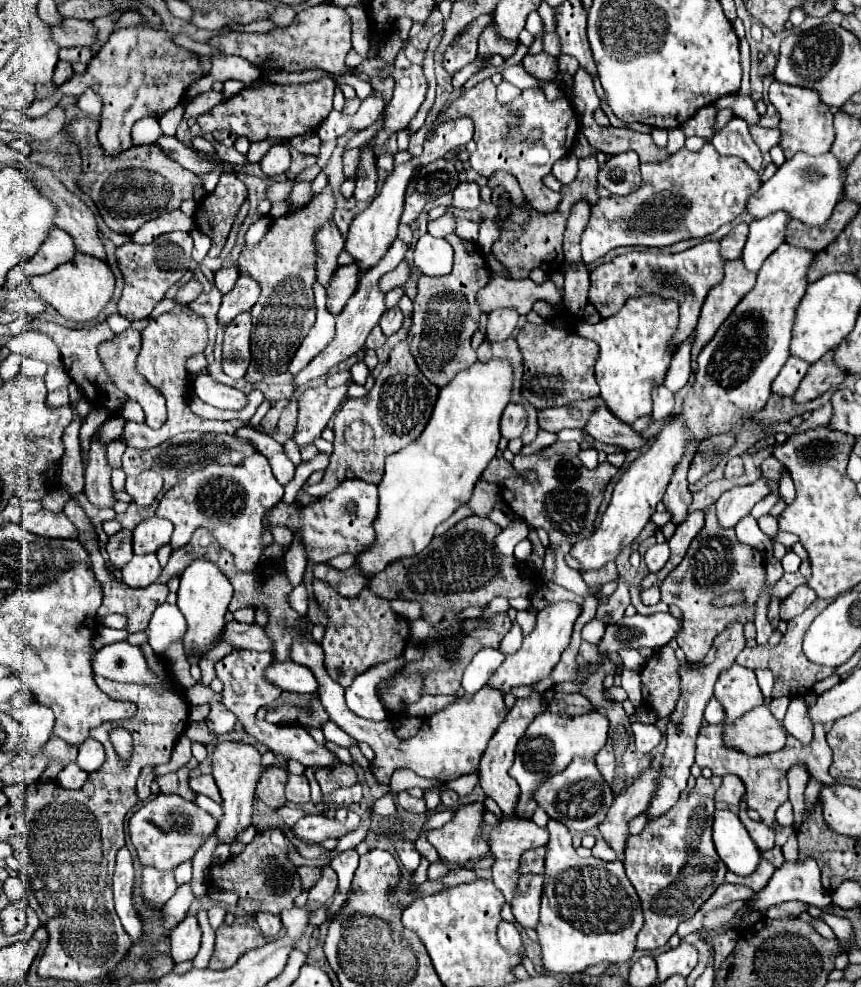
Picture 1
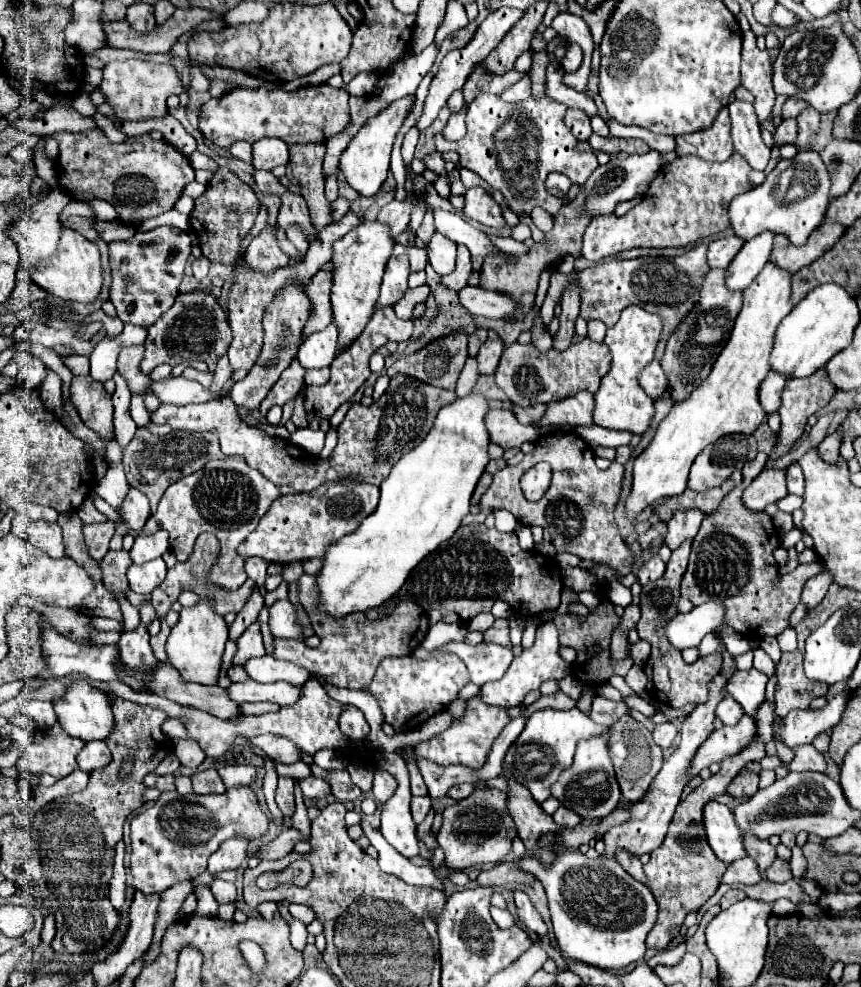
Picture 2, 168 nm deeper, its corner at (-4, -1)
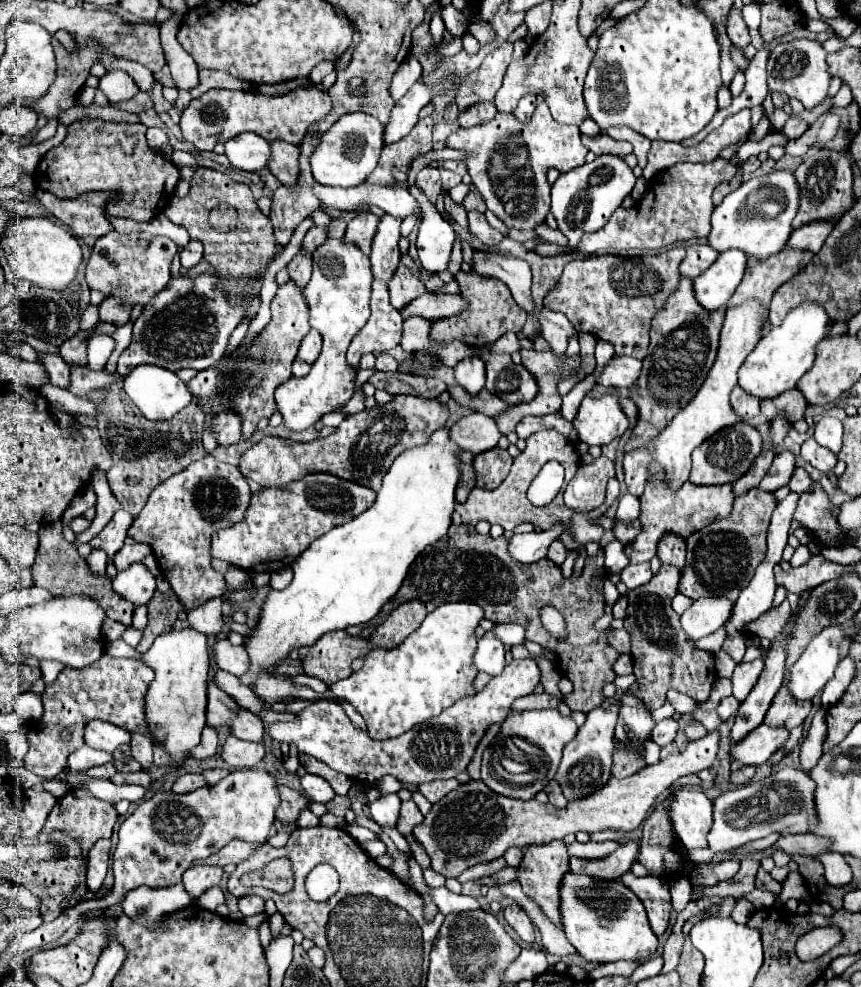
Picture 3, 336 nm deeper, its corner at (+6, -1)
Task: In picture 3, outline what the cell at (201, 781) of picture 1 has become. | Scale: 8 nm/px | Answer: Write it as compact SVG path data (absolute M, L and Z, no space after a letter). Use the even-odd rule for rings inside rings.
M187 773L187 775L181 775L177 781L175 781L175 785L173 785L173 793L191 793L191 791L195 791L195 789L199 789L199 787L205 787L207 783L205 783L205 779L203 779L203 775L197 775L197 773Z

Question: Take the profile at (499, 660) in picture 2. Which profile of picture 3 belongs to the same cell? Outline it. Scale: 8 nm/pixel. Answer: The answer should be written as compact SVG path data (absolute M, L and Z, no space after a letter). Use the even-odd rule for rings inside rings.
M485 633L479 639L479 647L473 659L479 671L485 671L489 675L499 675L505 667L505 647L493 633Z

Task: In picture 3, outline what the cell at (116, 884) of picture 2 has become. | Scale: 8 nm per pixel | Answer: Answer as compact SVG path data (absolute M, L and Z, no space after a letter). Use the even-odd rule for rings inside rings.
M99 839L99 843L95 843L89 851L89 859L87 859L87 887L89 891L97 893L103 885L103 879L107 875L109 869L109 847L111 847L111 839Z

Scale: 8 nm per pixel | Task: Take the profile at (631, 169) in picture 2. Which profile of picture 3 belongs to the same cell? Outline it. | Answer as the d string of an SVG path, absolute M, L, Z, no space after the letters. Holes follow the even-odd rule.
M599 155L593 163L561 173L551 185L551 213L557 219L559 231L569 239L569 245L575 247L583 233L599 231L609 221L611 213L619 209L623 199L633 191L635 181L631 167L615 155Z

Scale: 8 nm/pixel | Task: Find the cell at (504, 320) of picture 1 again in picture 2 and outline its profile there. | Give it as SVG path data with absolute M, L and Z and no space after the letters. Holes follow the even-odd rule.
M497 337L495 341L485 341L479 349L479 355L477 355L477 361L479 361L479 373L493 373L497 363L499 363L499 357L503 353L503 339Z

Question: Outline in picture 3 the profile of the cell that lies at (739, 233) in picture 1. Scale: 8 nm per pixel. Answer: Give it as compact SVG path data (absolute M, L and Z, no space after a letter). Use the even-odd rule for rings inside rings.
M707 243L689 245L689 247L687 247L687 255L685 255L683 263L679 265L681 277L695 279L697 275L701 275L707 267L711 267L711 265L715 263L717 255L719 255L719 253L715 253L715 249L711 249Z

